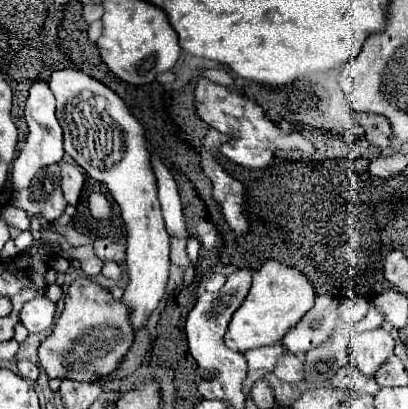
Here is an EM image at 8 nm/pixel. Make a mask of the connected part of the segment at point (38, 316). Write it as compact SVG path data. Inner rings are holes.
M37 297L23 305L19 319L29 329L29 333L41 333L51 327L53 315L55 315L55 303L49 301L47 297Z

